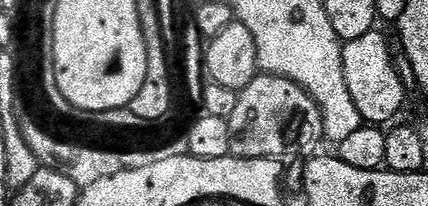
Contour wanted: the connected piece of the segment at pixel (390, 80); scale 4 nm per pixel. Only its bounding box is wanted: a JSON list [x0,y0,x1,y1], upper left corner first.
[342,30,406,126]

